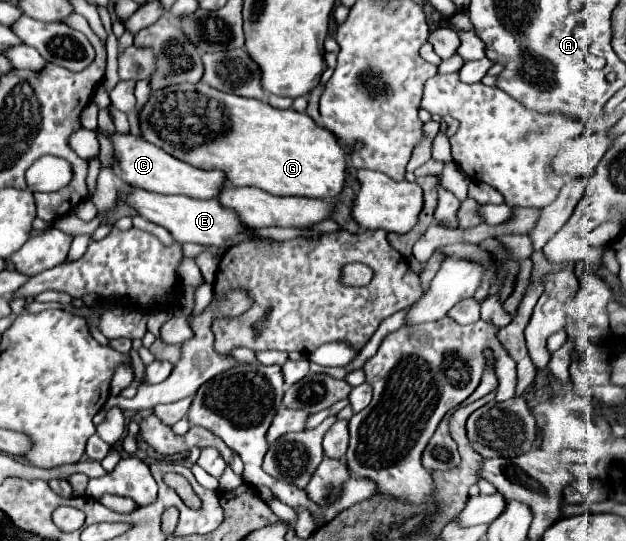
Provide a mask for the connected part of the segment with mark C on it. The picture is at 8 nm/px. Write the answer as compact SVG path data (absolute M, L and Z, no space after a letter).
M114 134L112 142L116 146L116 164L112 166L112 170L122 182L128 182L132 186L158 194L184 194L200 200L216 198L218 192L226 186L226 178L224 174L220 174L220 170L200 170L188 166L186 162L180 162L162 148L132 134Z

